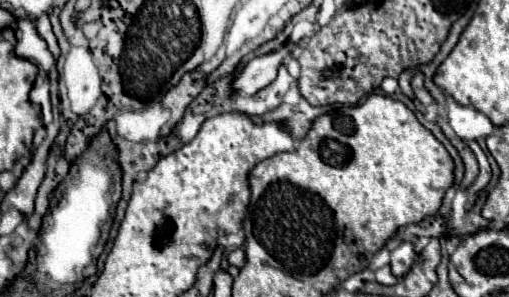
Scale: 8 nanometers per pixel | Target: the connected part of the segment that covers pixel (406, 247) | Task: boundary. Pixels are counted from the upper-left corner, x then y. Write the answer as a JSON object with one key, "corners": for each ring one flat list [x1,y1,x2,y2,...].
{"corners":[[403,241,397,249,391,251,391,271,393,271,393,275,403,277,411,269,413,261,415,261,413,245,409,241]]}

